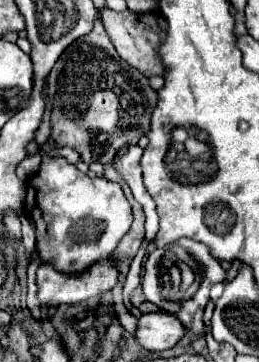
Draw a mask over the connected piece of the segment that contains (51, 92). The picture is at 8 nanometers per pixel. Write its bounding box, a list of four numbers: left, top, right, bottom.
[48,19,156,303]

